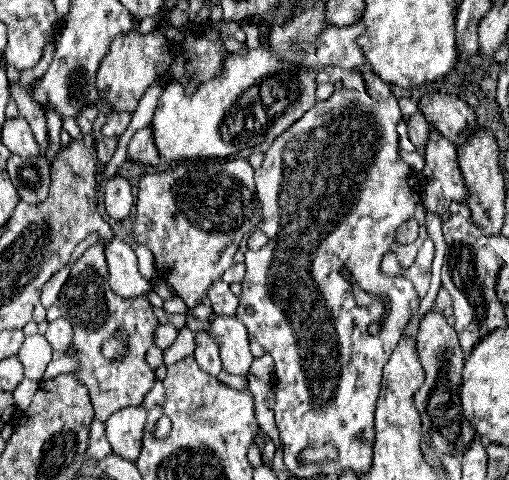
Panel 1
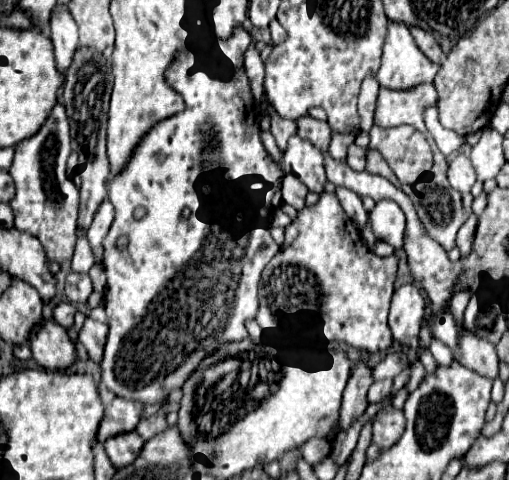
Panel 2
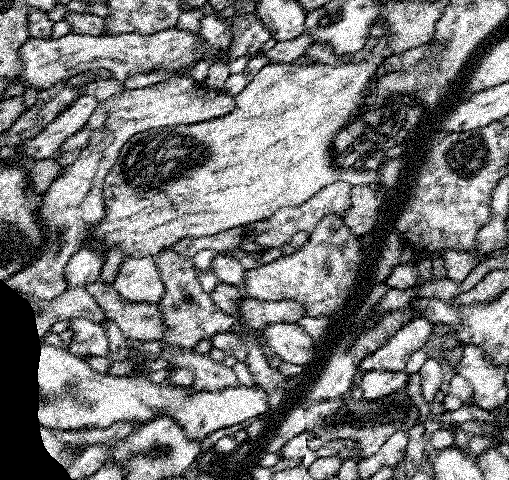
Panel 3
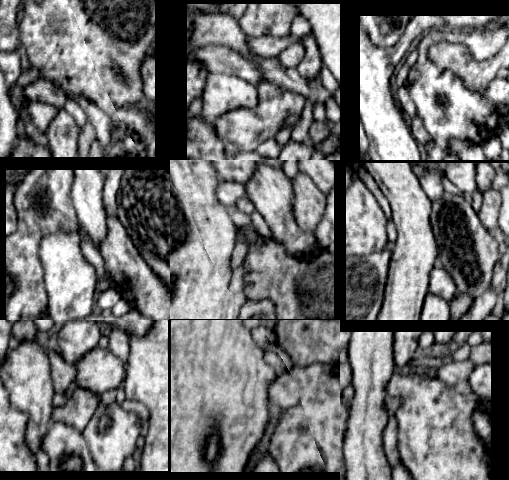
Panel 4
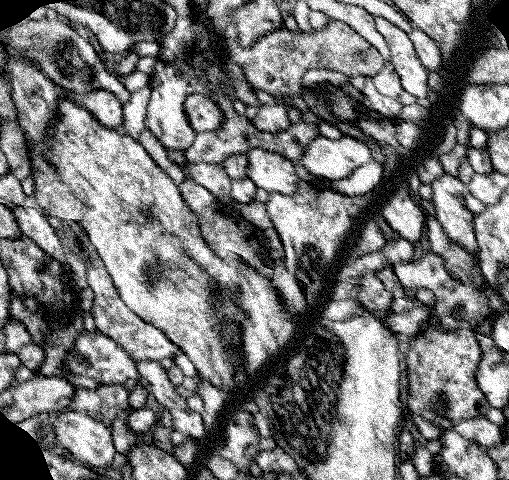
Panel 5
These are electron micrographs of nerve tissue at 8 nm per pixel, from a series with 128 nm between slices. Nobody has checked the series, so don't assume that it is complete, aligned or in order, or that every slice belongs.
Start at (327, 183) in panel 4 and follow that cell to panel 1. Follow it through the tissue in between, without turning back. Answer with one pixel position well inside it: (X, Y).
(124, 280)

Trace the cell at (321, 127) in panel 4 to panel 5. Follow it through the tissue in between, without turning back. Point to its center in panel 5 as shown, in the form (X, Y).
(276, 118)

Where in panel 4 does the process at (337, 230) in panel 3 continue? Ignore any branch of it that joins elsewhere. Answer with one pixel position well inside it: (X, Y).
(272, 192)

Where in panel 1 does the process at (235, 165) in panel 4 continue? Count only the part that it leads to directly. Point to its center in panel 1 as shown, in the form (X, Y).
(221, 301)

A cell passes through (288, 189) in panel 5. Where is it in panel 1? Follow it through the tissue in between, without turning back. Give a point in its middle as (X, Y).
(230, 334)

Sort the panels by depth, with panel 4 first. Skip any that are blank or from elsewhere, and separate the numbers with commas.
4, 3, 5, 2, 1

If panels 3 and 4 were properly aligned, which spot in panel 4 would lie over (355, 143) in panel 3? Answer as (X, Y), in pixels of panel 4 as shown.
(225, 361)

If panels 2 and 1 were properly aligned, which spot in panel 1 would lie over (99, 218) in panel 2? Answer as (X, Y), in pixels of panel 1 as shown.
(425, 260)

